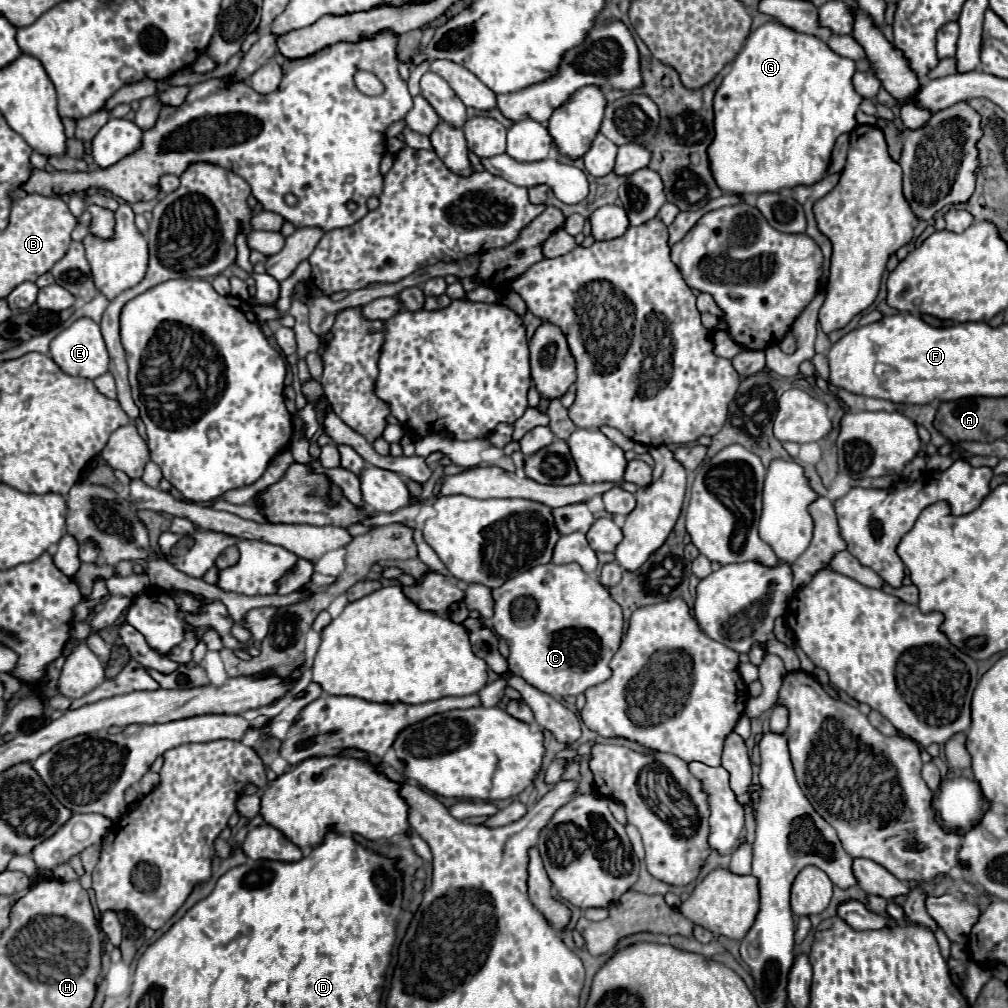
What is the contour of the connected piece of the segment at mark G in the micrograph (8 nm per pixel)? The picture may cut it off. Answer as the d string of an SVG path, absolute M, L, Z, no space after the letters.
M770 21L750 33L746 47L730 65L730 71L724 75L714 95L710 171L714 173L718 187L724 193L746 197L818 183L830 167L836 137L856 127L854 115L862 97L852 87L854 71L854 61L834 53L822 39L792 31L776 21Z

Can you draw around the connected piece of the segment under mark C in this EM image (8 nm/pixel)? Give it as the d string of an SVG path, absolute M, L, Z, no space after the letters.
M578 563L568 565L536 565L502 587L492 591L496 607L492 617L492 629L506 639L510 647L508 655L508 673L522 677L532 687L548 693L556 699L568 695L580 695L588 687L606 681L612 675L608 667L610 659L620 647L624 633L624 617L620 605L612 599L610 591L590 573L584 573Z

